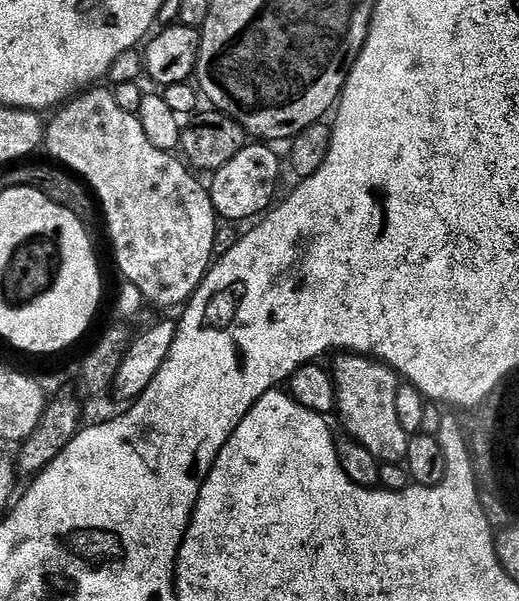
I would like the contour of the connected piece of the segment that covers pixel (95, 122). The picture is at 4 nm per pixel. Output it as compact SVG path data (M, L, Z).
M97 90L82 91L76 98L70 99L64 106L56 109L55 115L57 117L53 121L50 119L45 126L44 151L49 151L50 158L48 157L48 159L50 161L56 162L60 167L72 173L74 177L80 178L91 189L100 211L101 208L105 211L105 224L109 227L109 240L113 243L113 256L117 259L117 268L129 279L126 281L137 289L138 297L142 301L150 300L157 308L178 307L177 309L180 309L182 306L188 304L189 299L197 293L197 287L201 285L203 278L208 274L215 260L213 247L217 244L217 224L219 225L219 217L216 210L213 209L213 200L209 196L206 185L204 183L201 185L196 180L198 177L174 153L164 152L155 146L151 146L151 138L147 138L147 134L141 125L140 115L136 111L129 112L124 109L116 101L112 91L93 91Z

